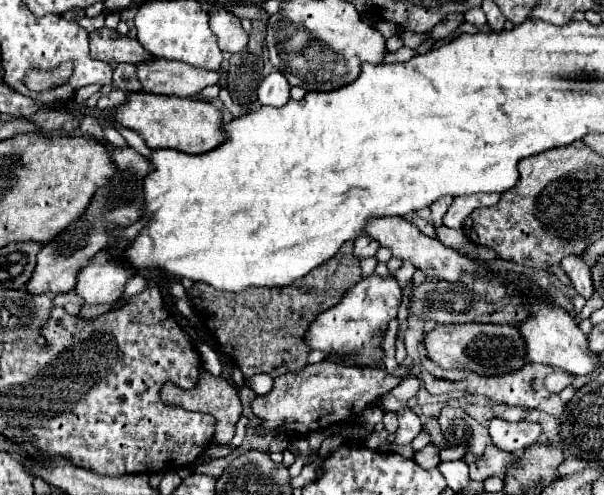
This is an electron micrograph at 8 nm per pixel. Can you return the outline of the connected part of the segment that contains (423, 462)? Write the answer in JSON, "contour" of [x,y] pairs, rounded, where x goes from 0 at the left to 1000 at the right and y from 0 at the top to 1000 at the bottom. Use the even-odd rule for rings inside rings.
{"contour":[[[705,899],[702,907],[685,915],[685,931],[702,947],[719,947],[728,935],[728,907],[722,899]]]}

